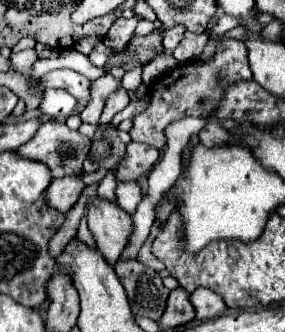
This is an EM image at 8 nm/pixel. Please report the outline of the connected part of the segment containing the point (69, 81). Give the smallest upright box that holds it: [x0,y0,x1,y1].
[41,70,89,115]

